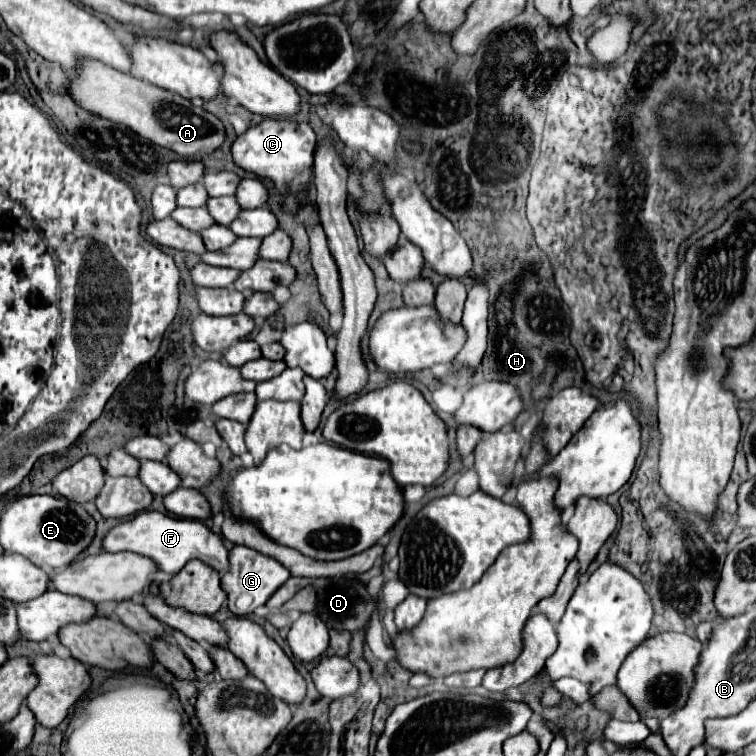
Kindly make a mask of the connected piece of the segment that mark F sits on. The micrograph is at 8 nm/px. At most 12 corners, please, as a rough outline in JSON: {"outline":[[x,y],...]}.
{"outline":[[144,510],[110,528],[104,552],[228,570],[222,538],[198,520]]}

